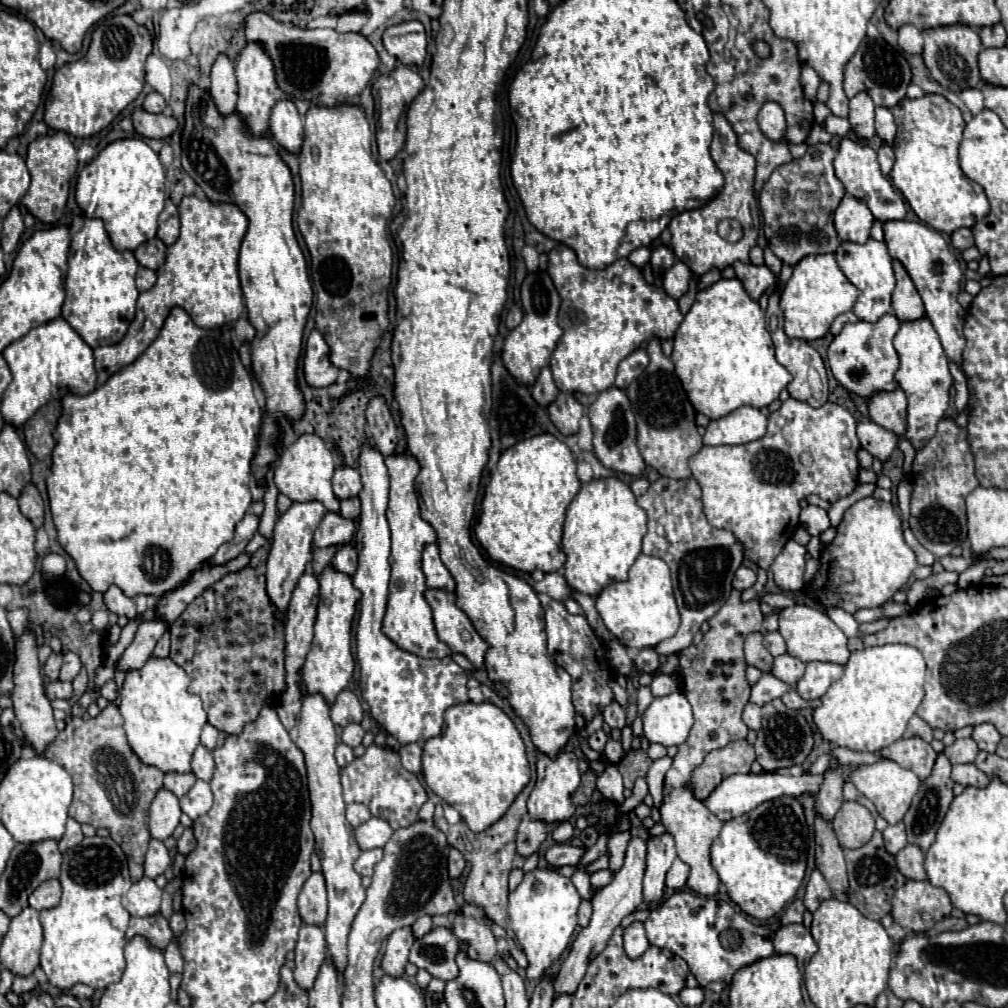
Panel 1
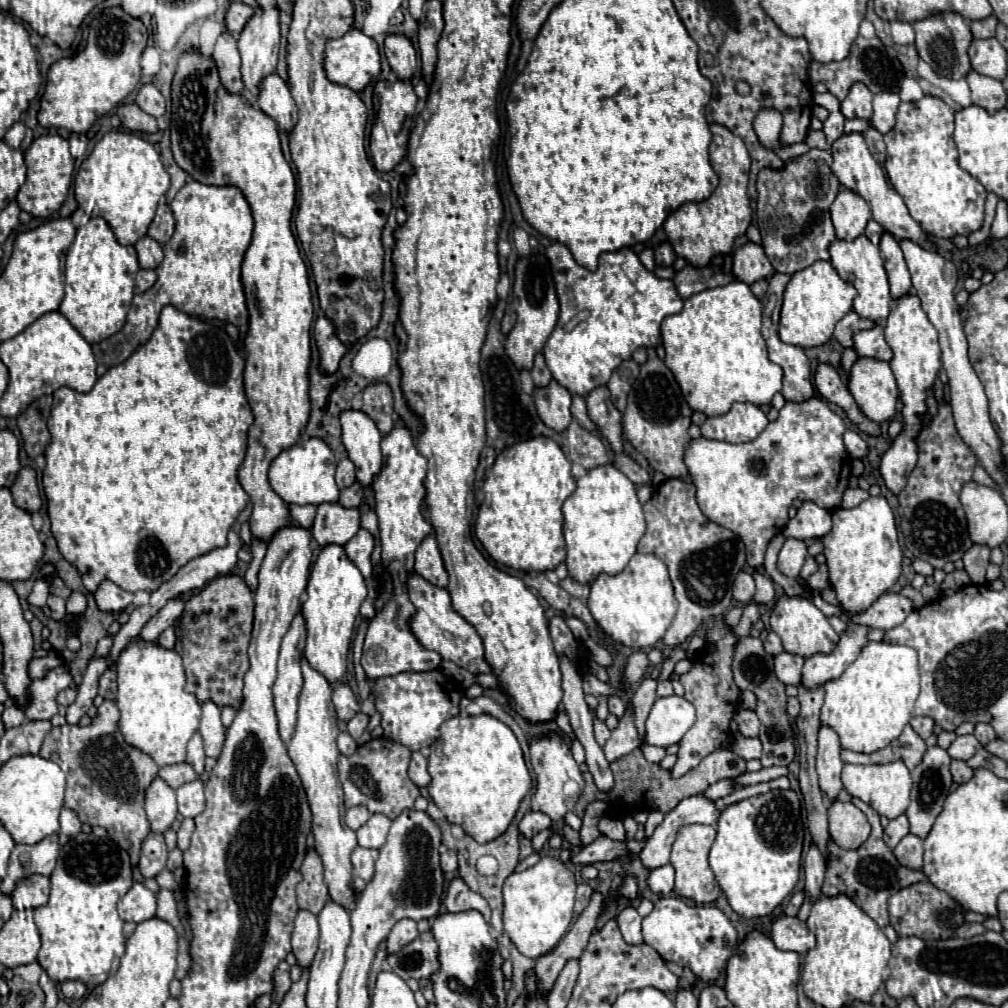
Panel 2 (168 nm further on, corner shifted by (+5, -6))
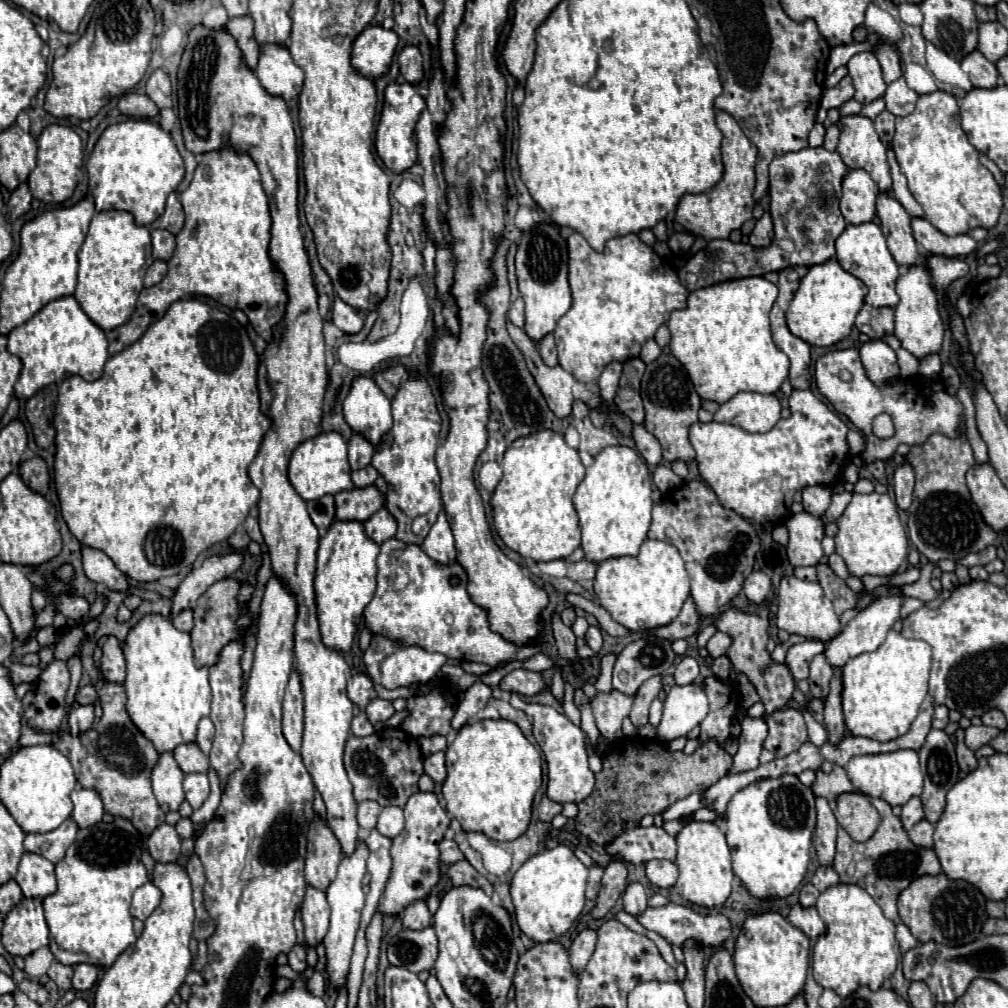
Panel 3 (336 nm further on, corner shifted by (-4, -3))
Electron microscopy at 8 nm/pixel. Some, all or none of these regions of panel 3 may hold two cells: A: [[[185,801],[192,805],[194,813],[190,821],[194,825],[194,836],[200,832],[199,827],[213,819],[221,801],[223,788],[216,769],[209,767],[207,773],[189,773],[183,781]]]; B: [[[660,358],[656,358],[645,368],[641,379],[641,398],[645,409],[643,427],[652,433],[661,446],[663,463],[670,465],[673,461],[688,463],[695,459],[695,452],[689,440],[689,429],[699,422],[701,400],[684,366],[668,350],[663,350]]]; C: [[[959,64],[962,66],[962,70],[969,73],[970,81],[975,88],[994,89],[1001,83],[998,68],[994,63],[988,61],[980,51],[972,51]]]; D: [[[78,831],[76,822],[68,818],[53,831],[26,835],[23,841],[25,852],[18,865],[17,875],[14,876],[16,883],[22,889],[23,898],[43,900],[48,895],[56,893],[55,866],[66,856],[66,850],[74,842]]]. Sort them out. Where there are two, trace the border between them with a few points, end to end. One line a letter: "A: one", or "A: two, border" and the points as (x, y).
A: two, border (207, 773), (209, 792), (203, 802), (194, 810)
B: one
C: one
D: two, border (25, 852), (41, 854), (55, 865)

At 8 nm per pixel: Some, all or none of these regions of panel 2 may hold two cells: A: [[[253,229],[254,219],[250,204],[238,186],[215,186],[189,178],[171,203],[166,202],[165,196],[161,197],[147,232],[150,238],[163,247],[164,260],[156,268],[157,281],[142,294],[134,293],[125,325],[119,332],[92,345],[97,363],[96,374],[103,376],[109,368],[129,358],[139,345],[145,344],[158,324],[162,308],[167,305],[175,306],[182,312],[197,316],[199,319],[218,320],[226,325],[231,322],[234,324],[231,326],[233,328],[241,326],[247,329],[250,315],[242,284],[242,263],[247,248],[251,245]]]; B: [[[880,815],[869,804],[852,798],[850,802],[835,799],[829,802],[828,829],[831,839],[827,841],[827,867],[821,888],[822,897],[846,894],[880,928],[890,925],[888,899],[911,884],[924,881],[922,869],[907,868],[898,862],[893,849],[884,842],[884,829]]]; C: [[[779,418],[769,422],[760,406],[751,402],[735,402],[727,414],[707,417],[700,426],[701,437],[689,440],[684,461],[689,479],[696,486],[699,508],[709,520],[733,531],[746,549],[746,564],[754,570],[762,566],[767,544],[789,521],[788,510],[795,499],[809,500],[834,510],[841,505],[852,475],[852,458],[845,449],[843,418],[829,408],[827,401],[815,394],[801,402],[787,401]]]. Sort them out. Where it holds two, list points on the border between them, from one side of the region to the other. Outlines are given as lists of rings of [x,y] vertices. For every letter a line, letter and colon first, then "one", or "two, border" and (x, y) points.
A: two, border (169, 203), (175, 223), (170, 238), (162, 245)
B: two, border (850, 802), (866, 817), (870, 825), (868, 836), (852, 849), (840, 847), (831, 838)
C: two, border (769, 422), (749, 441), (731, 442), (722, 439), (711, 439), (701, 435)

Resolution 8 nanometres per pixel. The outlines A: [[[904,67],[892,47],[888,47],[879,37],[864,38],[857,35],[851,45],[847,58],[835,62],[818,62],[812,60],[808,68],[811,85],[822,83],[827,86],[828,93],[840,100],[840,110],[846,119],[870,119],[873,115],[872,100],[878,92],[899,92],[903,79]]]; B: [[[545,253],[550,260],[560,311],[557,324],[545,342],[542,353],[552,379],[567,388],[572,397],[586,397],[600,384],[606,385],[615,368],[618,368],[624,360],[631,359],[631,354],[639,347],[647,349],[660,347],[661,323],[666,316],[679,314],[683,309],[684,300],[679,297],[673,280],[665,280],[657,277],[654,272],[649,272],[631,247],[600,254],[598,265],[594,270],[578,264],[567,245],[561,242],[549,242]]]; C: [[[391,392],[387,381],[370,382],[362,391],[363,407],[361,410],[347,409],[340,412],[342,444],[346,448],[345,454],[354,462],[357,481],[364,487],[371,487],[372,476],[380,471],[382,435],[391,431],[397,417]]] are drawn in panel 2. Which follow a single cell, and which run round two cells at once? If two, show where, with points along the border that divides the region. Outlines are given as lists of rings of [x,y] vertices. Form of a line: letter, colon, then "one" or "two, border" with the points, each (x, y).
A: two, border (874, 93), (862, 81), (856, 81), (848, 89), (846, 96), (840, 101)
B: one
C: two, border (361, 410), (368, 415), (382, 434)

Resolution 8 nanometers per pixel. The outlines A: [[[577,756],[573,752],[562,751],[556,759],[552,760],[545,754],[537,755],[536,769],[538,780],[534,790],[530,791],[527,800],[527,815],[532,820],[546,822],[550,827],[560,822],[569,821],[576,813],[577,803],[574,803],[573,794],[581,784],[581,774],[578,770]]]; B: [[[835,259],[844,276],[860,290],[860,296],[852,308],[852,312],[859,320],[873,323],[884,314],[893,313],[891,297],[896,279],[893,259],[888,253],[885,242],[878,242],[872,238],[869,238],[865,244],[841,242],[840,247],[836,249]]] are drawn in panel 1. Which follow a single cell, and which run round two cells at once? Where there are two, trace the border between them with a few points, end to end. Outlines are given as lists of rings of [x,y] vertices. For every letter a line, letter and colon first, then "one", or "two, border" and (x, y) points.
A: one
B: one

